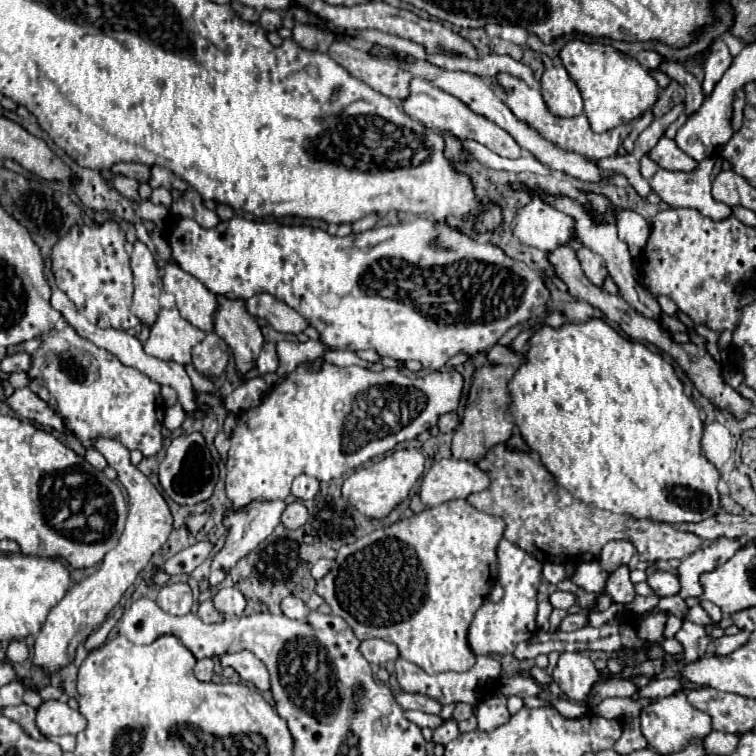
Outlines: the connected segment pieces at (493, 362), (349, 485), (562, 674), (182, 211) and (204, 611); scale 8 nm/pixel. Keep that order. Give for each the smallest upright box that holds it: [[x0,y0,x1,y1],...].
[[451,344,524,462],[342,448,424,518],[552,652,602,702],[170,188,220,228],[198,600,224,624]]

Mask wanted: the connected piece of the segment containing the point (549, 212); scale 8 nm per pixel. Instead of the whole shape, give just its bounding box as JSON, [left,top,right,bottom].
[512,198,574,252]

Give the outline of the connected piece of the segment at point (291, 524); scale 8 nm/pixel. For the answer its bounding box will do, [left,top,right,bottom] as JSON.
[282,500,308,530]

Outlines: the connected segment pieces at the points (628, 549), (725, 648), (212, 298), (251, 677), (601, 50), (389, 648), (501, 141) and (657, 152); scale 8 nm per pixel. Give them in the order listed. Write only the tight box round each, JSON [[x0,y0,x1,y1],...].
[[600,540,636,572],[714,630,750,656],[162,262,218,332],[220,652,270,692],[560,40,658,132],[360,638,398,666],[402,78,522,158],[650,136,698,172]]

